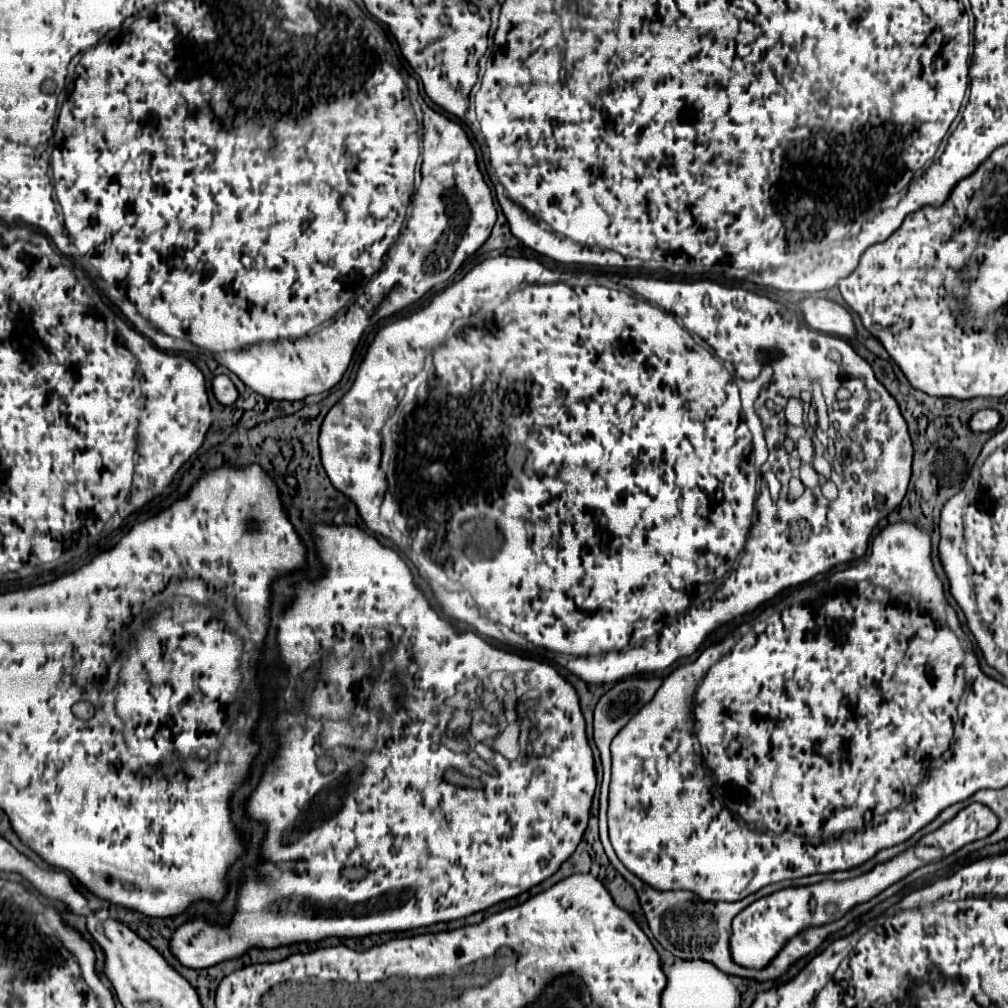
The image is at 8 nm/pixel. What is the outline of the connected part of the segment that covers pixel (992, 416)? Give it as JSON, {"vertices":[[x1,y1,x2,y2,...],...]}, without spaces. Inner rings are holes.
{"vertices":[[982,409,978,413,972,415,972,419,968,421,970,431,980,433,980,431,994,431,1000,423,1000,413,994,409]]}

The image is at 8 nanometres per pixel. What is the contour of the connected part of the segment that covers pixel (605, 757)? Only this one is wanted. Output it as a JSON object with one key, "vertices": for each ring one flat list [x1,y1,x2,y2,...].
{"vertices":[[628,677,628,679,618,681,608,693,604,693,600,697,600,701,594,709,594,743,600,751,600,759,602,759,606,777,610,773,610,741,640,711,640,707,644,707,654,697,654,693,658,691,660,685,662,685,660,677]]}

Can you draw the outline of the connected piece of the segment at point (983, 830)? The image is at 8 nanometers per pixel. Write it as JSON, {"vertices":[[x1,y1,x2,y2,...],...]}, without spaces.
{"vertices":[[970,803,950,821,946,821,940,829,924,835,920,839,922,845,938,845,942,847,944,855,954,853,962,845,982,839,990,835,998,827,996,815,982,803]]}

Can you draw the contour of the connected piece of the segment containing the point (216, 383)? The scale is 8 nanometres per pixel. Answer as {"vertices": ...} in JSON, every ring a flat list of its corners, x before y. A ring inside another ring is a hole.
{"vertices":[[218,375,212,381,212,393,214,393,214,399,220,405,232,405,238,399,238,391,236,391,234,383,226,375]]}

